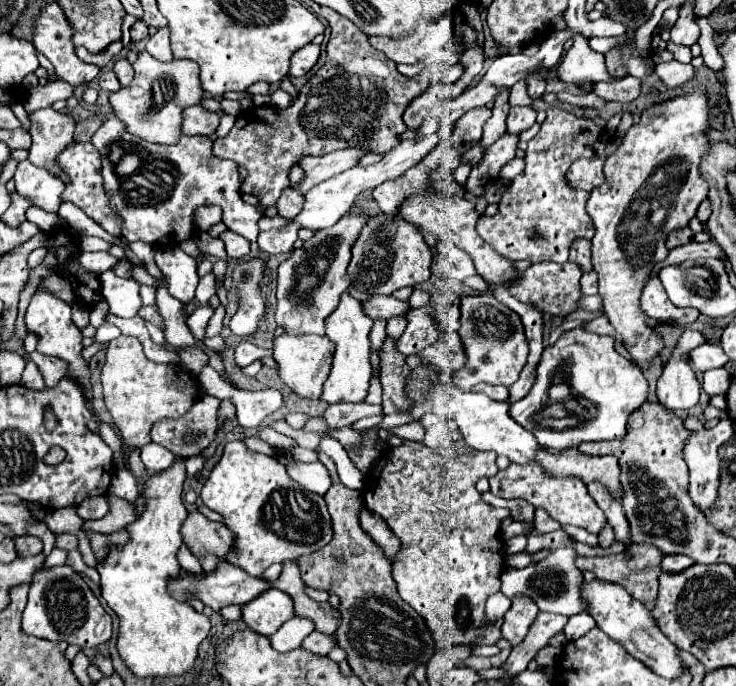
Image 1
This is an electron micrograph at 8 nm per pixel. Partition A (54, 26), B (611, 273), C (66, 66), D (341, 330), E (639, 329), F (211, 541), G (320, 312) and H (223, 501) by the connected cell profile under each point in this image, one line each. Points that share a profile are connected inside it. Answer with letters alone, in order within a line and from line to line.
A C
B E
D
F
G
H

